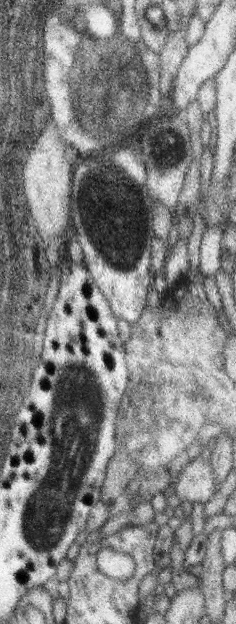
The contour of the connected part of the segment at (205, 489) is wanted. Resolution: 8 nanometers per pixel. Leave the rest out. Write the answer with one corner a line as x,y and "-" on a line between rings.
196,457
191,460
171,485
170,494
188,503
206,503
214,494
216,483
207,459

